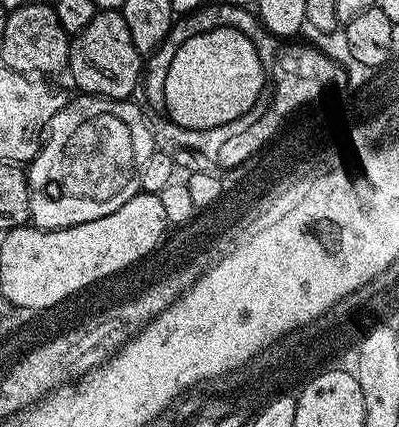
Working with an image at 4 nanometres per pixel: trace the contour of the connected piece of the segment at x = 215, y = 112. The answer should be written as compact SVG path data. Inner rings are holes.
M206 29L175 51L165 80L165 113L179 127L209 129L255 108L265 87L264 69L251 39L235 29Z

